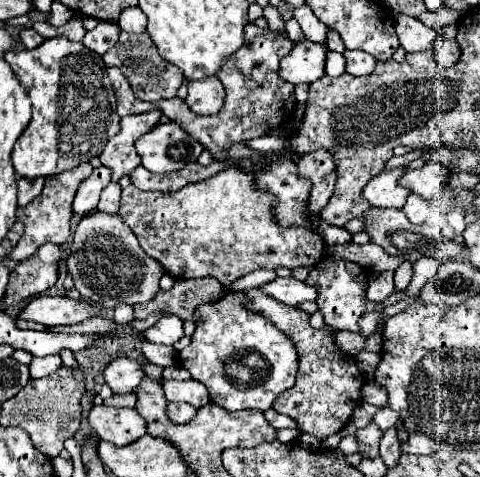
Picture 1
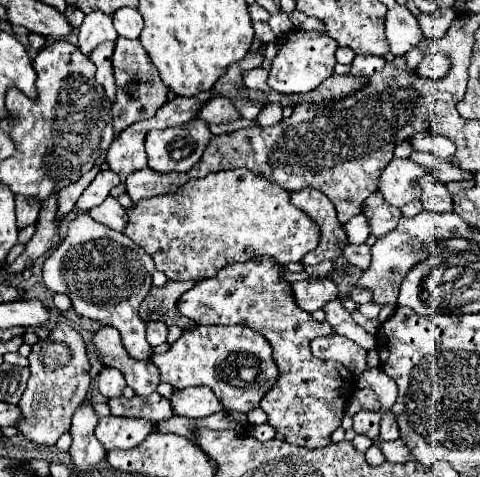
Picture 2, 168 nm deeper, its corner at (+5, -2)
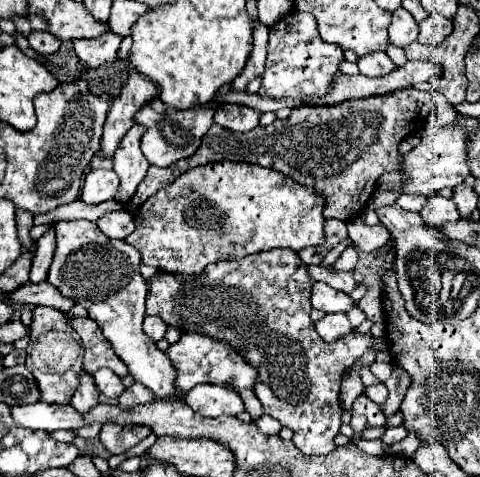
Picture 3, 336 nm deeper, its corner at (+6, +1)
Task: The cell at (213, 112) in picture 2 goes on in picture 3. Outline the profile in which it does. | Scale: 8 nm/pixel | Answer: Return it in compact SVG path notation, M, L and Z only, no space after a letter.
M220 105L214 115L214 123L232 129L232 131L248 131L258 125L260 111L248 109L244 105Z

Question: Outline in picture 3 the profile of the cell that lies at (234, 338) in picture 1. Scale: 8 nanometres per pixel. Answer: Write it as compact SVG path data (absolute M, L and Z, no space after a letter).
M182 333L180 341L170 345L166 349L168 359L172 361L174 369L176 369L176 379L174 379L174 387L182 393L188 393L194 385L200 383L212 383L212 385L220 385L220 387L228 387L232 391L236 391L242 401L246 411L252 415L252 419L262 415L262 405L256 399L252 387L256 385L258 379L258 369L252 367L236 349L232 349L228 345L228 341L220 341L214 339L210 335L198 335L198 333Z

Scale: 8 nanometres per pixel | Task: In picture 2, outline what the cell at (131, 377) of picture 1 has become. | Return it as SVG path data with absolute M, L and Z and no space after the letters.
M103 368L99 374L99 392L105 398L117 398L121 396L121 390L125 388L125 378L117 368Z

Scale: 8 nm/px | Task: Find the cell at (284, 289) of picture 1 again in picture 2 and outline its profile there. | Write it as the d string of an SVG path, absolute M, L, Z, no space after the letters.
M305 280L293 284L293 296L297 300L297 306L305 312L315 312L323 308L329 300L337 300L339 292L333 280Z

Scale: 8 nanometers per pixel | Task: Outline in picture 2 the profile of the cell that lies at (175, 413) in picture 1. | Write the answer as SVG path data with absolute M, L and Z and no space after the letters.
M157 392L149 396L133 396L131 400L119 396L109 400L109 408L113 416L127 416L127 418L145 418L151 422L167 420L173 416L169 400L159 396Z

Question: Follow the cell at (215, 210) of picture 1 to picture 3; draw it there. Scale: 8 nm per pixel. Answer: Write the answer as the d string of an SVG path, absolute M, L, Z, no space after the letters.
M220 161L182 173L174 183L152 195L138 213L136 229L126 237L142 253L144 265L158 267L174 275L202 275L210 263L222 259L246 257L268 249L292 249L300 251L308 245L324 243L324 199L318 199L312 189L300 187L290 177L250 163Z

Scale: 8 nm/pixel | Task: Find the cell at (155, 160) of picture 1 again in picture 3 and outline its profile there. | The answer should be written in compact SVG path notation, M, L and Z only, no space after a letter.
M144 105L144 109L140 109L140 113L136 115L136 123L142 123L146 127L146 133L142 135L144 157L148 159L150 165L156 167L168 167L184 157L190 157L192 153L196 153L202 137L212 127L214 123L212 117L214 109L188 109L188 111L168 109L164 113L158 113L150 105Z

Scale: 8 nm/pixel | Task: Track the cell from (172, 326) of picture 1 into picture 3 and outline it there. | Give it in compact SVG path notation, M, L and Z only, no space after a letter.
M146 317L144 319L144 333L152 339L152 341L160 341L166 335L168 325L160 319L160 317Z

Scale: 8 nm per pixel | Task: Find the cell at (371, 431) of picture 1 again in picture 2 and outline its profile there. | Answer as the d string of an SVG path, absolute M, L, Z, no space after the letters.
M361 410L353 416L353 430L359 434L365 434L369 438L377 438L379 436L379 420L381 420L379 412Z

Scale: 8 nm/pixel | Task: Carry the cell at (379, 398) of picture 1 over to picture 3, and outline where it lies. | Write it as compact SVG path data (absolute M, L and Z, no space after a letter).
M378 383L378 385L370 385L370 387L366 387L364 395L366 395L370 401L382 405L382 403L386 401L386 397L388 397L388 389L386 389L382 383Z

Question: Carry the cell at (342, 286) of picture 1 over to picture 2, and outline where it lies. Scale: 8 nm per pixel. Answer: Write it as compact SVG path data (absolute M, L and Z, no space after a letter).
M339 300L329 302L323 310L325 310L325 314L327 314L327 316L325 316L325 322L333 328L335 334L345 336L345 338L357 342L357 344L363 346L365 350L373 350L373 348L377 348L377 340L375 340L375 336L367 334L359 324L355 324L355 320L351 318L351 314L343 308L343 304L341 304Z

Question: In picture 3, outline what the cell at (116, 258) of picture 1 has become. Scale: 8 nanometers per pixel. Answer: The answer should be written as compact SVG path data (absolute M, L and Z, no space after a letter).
M86 219L58 221L56 241L58 247L48 271L48 283L52 283L64 297L76 301L88 311L90 319L94 319L100 325L102 333L112 343L116 355L128 365L130 375L138 383L152 389L158 399L176 395L182 401L184 395L172 389L172 363L142 329L142 321L146 315L144 301L148 295L148 285L140 273L140 251L126 241L106 237L104 233L100 233L96 223Z

